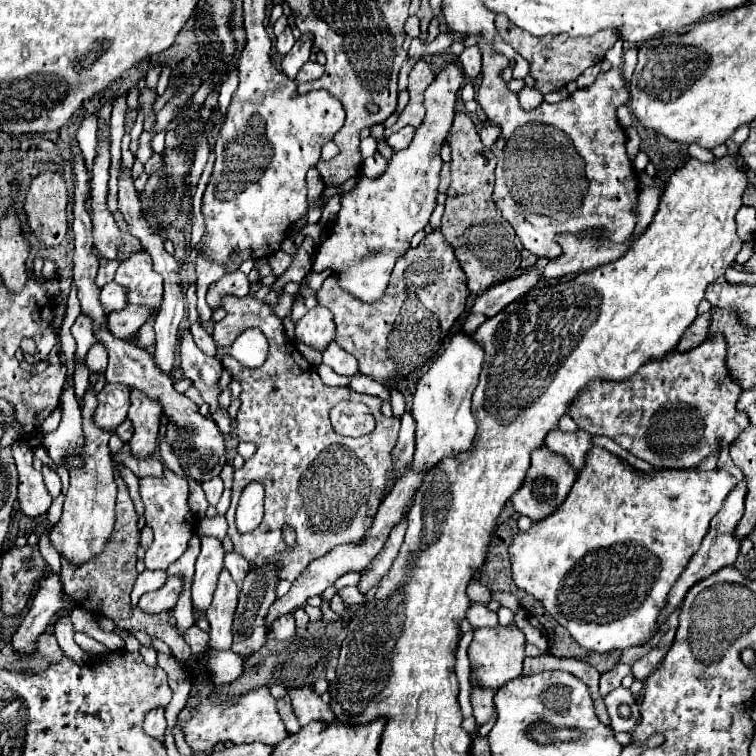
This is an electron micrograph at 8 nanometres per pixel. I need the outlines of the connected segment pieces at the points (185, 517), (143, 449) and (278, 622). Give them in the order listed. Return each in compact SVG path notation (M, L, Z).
M165 467L163 477L143 477L139 479L139 495L145 505L145 521L155 531L153 543L145 551L145 565L147 569L167 569L173 561L177 561L189 545L189 539L195 533L195 517L187 505L189 489L187 479L173 473Z
M131 389L131 409L129 419L133 421L135 433L129 441L131 453L137 459L147 459L157 453L157 435L161 421L161 403L149 399L145 393Z
M293 613L277 617L277 619L273 621L273 627L271 627L275 639L279 639L279 641L289 641L289 639L295 635L295 629L297 629L297 627L295 627Z

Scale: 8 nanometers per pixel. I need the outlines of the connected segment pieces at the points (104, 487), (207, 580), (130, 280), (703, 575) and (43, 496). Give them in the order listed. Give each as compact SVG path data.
M89 385L83 397L83 407L81 407L83 435L85 435L85 447L81 447L81 459L85 459L85 467L81 471L71 471L71 485L65 497L63 515L59 523L55 525L55 529L51 531L51 545L75 565L81 565L89 561L91 557L97 557L103 551L105 543L111 537L113 523L115 523L117 485L113 477L115 473L113 457L107 447L109 431L93 423L95 407L97 407L97 395L93 391L93 385Z
M201 537L201 553L197 557L193 589L191 589L191 595L193 595L191 601L199 611L207 611L211 605L211 595L215 591L217 577L223 569L223 557L225 557L225 551L219 539Z
M149 253L125 259L115 273L115 281L129 289L129 303L159 307L163 301L163 277L153 271Z
M743 479L743 481L739 481L739 483L735 485L735 489L727 495L721 511L711 519L711 527L709 527L709 531L707 531L707 535L705 535L699 551L693 555L693 559L691 559L689 565L685 567L685 573L681 573L681 579L677 579L677 583L671 587L669 599L667 599L667 605L665 605L665 611L661 611L659 621L657 621L657 631L661 631L661 627L663 627L663 623L669 619L669 615L671 615L677 607L681 607L687 591L689 591L695 583L699 583L701 579L707 579L707 577L713 575L715 571L719 571L719 569L729 567L729 565L735 563L741 541L739 541L737 537L733 537L733 531L735 531L735 527L737 527L737 523L739 523L739 519L741 519L741 515L743 515L745 495L747 495L747 483L745 483L745 479Z
M17 441L13 445L13 455L17 461L17 469L19 469L19 505L21 505L21 511L27 517L37 519L37 517L47 513L53 499L45 487L41 471L33 469L33 465L31 465L33 451L29 449L29 445L25 441Z

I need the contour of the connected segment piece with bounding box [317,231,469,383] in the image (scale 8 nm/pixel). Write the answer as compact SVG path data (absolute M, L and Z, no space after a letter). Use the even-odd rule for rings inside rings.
M439 231L425 235L415 249L411 247L401 255L393 267L389 287L377 303L361 303L359 299L353 299L353 295L341 291L337 279L331 277L327 277L317 291L319 305L325 305L333 313L337 345L359 361L363 375L369 375L379 383L393 379L393 375L407 377L411 371L433 359L449 329L465 311L467 297L465 273L455 259L453 247Z

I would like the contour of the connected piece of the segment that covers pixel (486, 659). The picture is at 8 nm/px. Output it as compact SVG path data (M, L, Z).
M497 625L497 627L481 627L475 629L475 637L469 645L469 661L475 663L475 679L481 681L489 689L499 689L507 681L521 675L525 659L525 635L517 625Z

